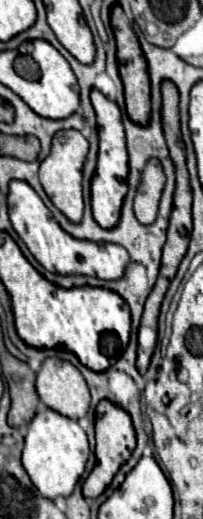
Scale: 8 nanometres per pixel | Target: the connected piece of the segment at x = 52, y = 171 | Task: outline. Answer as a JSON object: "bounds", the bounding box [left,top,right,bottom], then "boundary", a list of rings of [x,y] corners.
{"bounds":[39,129,89,221],"boundary":[[[75,129],[57,131],[51,143],[51,153],[41,161],[39,167],[39,181],[47,193],[47,197],[57,203],[57,209],[67,215],[67,219],[79,221],[83,217],[83,195],[81,195],[81,171],[83,161],[87,155],[89,143],[87,139]]]}

